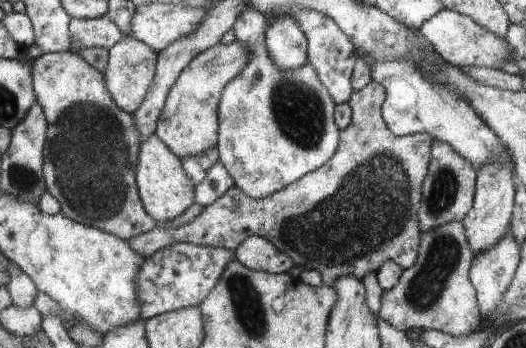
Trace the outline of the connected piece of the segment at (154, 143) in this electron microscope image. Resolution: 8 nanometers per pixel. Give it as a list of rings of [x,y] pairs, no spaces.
[[[156,132],[142,144],[137,182],[146,211],[156,221],[165,222],[173,219],[195,203],[195,183],[187,176],[182,160],[159,138]]]

